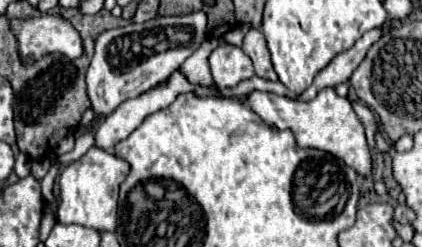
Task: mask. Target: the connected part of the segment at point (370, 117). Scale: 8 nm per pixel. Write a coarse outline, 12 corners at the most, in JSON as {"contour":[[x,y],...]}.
{"contour":[[351,105],[364,125],[368,145],[374,147],[377,120],[366,105]]}

